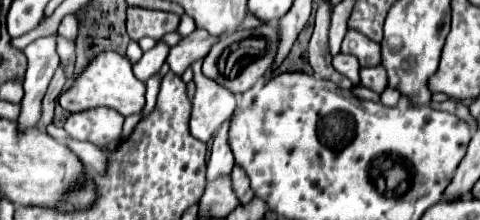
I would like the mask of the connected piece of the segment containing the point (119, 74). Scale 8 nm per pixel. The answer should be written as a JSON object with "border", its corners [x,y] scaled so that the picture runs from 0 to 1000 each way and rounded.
{"border":[[[217,236],[196,264],[196,282],[154,364],[154,391],[133,418],[121,464],[133,500],[142,509],[171,509],[171,500],[192,500],[204,482],[221,482],[242,500],[246,518],[275,527],[292,518],[300,491],[300,427],[304,427],[304,382],[292,373],[275,336],[275,291],[263,255],[238,245],[238,236]]]}

